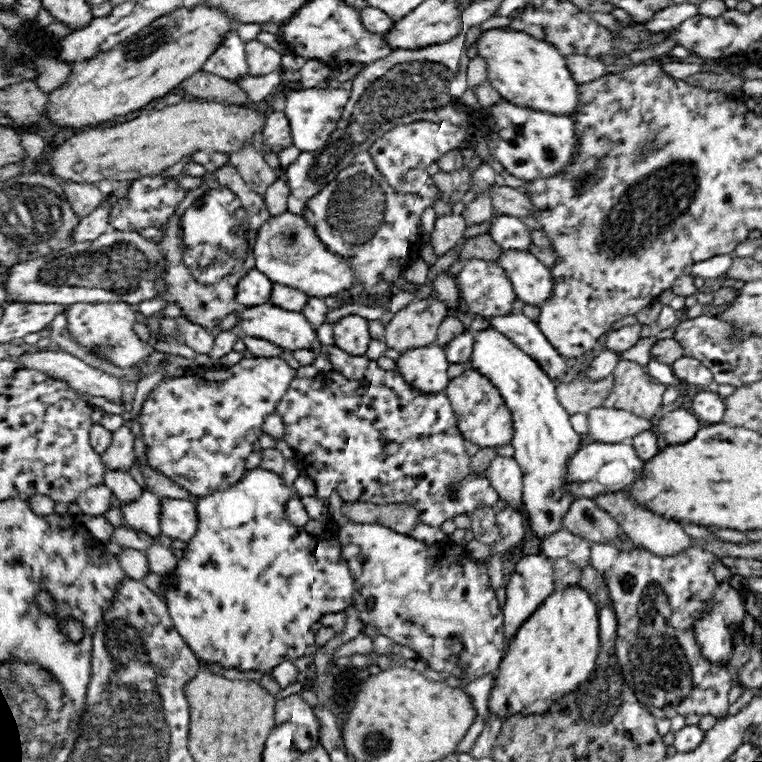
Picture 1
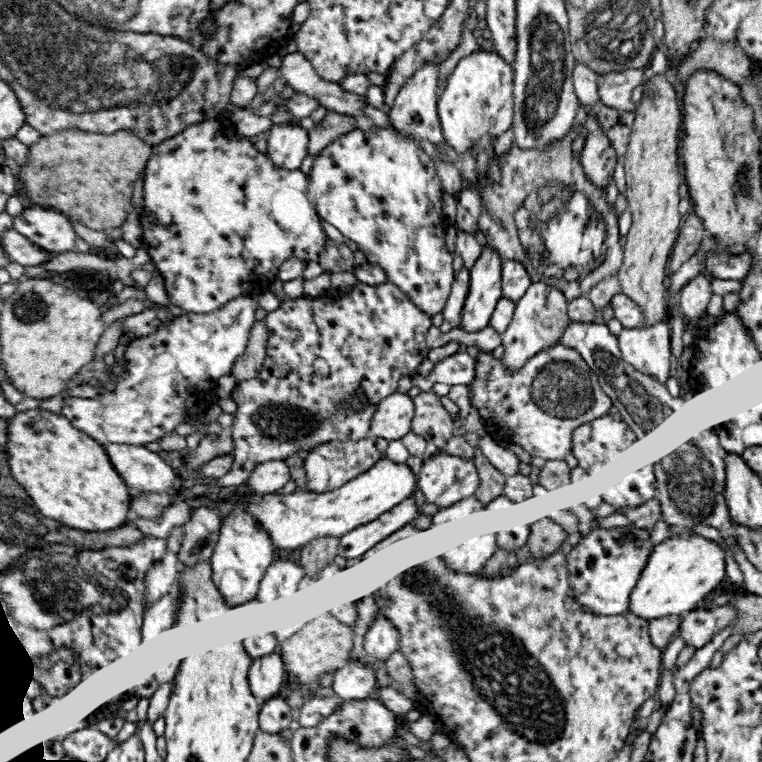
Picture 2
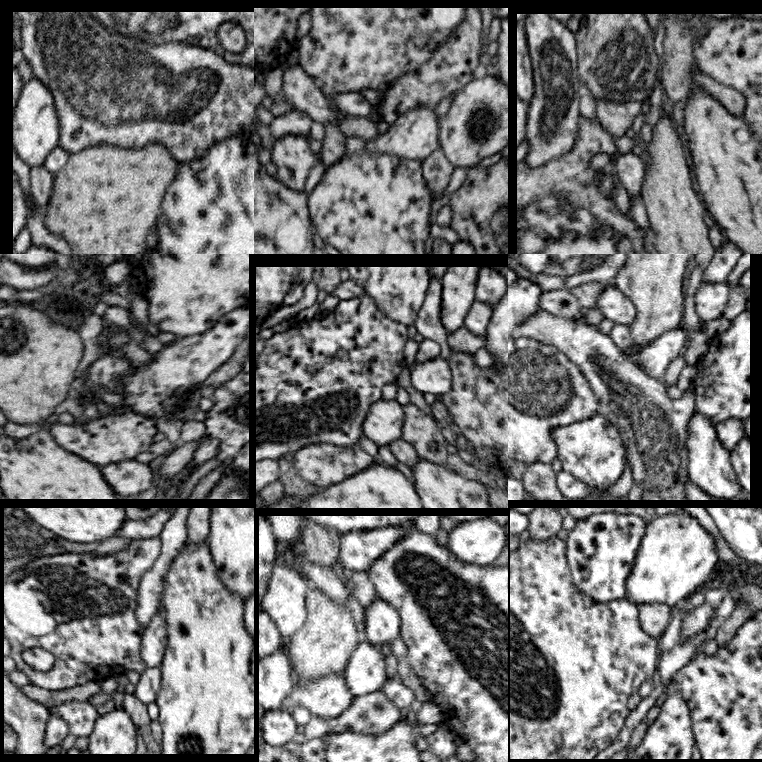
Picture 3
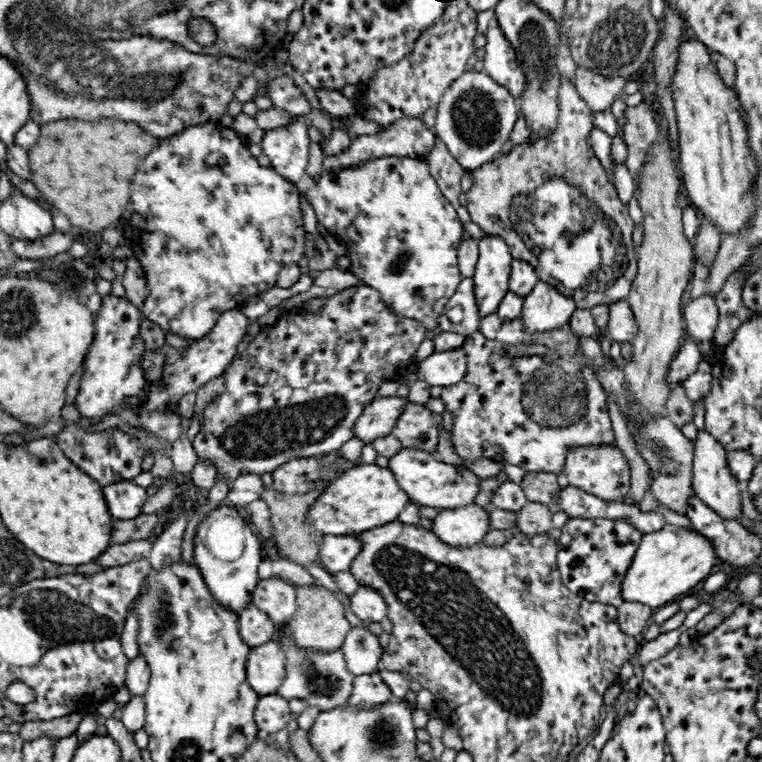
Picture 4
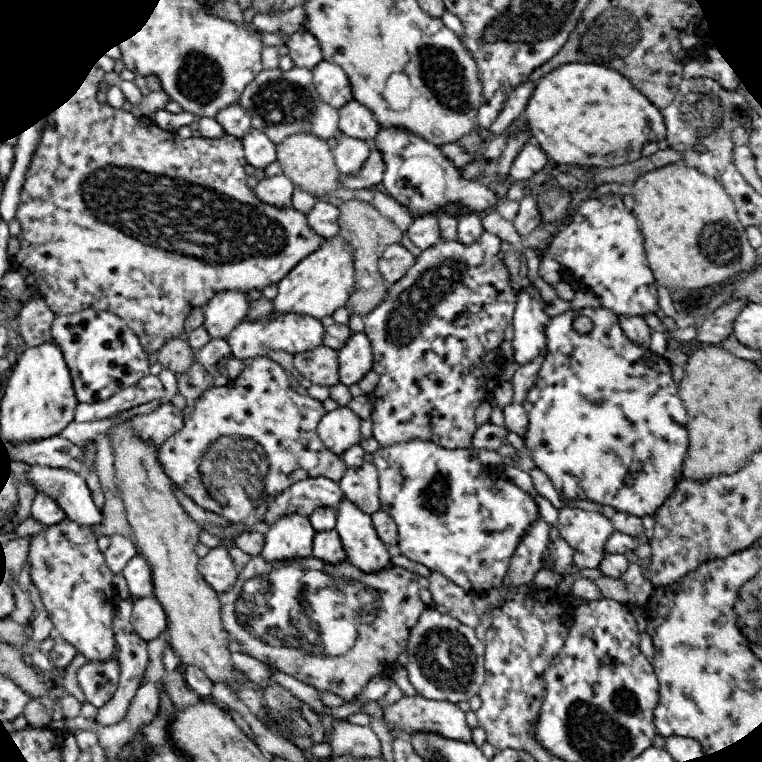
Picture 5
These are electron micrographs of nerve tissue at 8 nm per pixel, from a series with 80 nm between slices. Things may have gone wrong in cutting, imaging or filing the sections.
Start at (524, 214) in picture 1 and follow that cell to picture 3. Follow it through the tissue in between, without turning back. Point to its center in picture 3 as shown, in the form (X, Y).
(545, 522)

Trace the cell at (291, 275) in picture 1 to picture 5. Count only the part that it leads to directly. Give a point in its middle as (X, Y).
(293, 536)

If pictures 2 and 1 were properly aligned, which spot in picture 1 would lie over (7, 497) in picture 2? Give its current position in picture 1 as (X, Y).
(578, 713)

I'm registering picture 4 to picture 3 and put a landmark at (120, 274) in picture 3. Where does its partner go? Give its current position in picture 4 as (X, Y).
(124, 255)

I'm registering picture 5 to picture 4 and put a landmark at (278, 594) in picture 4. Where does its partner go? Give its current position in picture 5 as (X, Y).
(348, 157)

